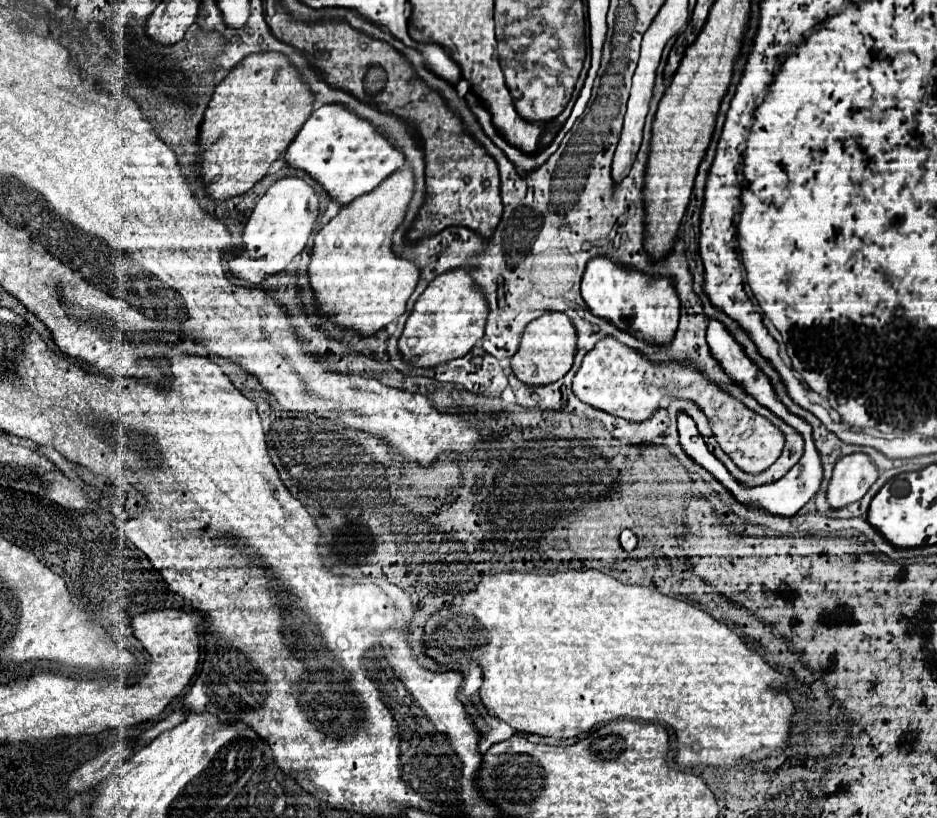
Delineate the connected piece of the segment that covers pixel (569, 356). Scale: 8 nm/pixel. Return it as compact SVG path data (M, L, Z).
M545 312L541 318L527 324L519 350L511 358L513 374L525 384L551 384L563 378L571 366L577 352L577 332L573 320L561 312Z

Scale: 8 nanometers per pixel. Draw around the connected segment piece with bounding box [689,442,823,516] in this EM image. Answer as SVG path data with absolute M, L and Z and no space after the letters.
M805 442L805 454L801 456L801 460L783 478L779 478L775 482L769 482L765 486L745 486L745 484L741 484L739 480L733 478L733 474L725 468L725 464L719 458L715 458L711 452L709 454L689 454L689 456L697 464L701 464L705 470L709 470L719 482L723 482L723 486L727 490L731 490L733 496L739 502L743 502L743 504L755 504L755 506L759 506L759 508L763 508L763 510L767 510L771 514L781 514L781 516L793 516L793 514L797 514L815 496L815 492L819 490L819 486L823 482L821 456L815 450L815 442Z

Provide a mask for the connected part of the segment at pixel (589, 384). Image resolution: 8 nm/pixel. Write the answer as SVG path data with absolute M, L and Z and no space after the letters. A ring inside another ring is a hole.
M613 336L601 338L593 350L589 350L573 378L573 392L585 404L605 410L613 416L627 420L647 420L655 408L669 404L669 398L689 398L693 400L709 418L711 430L719 446L729 454L729 458L745 472L757 474L769 468L785 446L785 434L769 422L765 416L749 410L743 402L721 390L715 382L705 378L703 370L697 370L693 362L669 360L657 364L649 360L635 348L621 344Z

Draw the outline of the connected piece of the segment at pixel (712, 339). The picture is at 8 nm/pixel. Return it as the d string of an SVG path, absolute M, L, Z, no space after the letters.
M709 320L707 328L707 344L709 344L713 357L721 364L722 368L729 374L734 382L737 382L742 388L745 388L753 398L757 398L759 404L767 406L771 412L775 412L779 418L783 418L787 424L791 424L793 428L799 426L797 414L791 414L791 412L785 408L785 404L778 400L775 388L773 388L773 384L769 382L767 374L765 374L765 372L763 372L763 370L761 370L761 368L759 368L759 366L745 354L743 346L731 336L731 332L723 326L723 322L719 322L719 320Z

